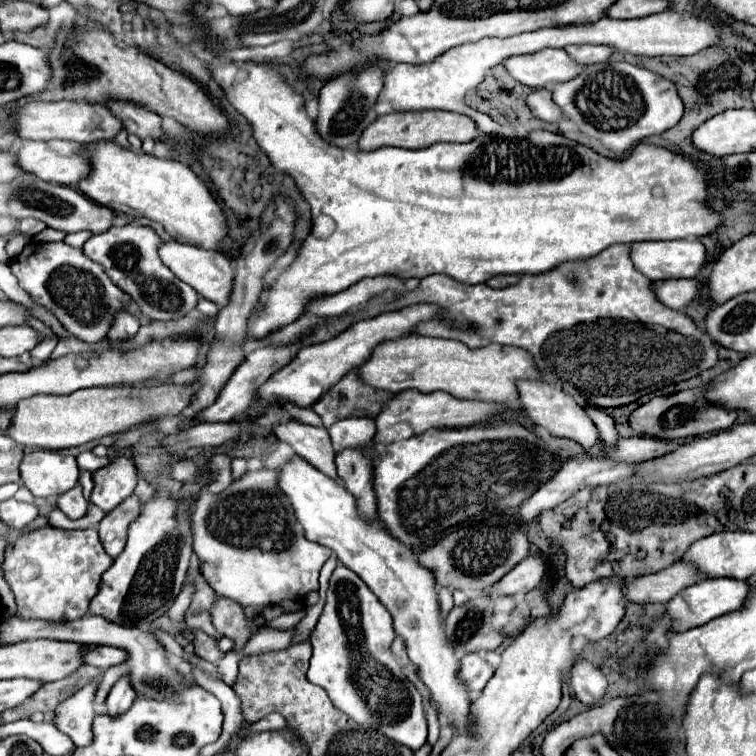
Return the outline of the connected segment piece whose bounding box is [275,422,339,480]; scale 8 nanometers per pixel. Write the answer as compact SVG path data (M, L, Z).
M285 422L275 426L275 434L279 440L291 444L291 448L317 470L333 480L339 480L335 472L335 450L325 428L307 426L301 422Z

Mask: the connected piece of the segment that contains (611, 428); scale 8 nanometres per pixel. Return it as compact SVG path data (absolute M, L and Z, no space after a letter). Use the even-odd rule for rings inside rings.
M587 406L587 414L589 414L591 420L595 422L595 426L597 426L597 430L599 430L599 436L601 436L607 444L613 444L613 442L619 438L611 416L607 416L605 412L601 412L601 410L593 408L593 406Z

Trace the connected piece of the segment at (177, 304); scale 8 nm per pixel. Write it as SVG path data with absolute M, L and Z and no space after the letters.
M127 224L121 228L113 226L107 232L91 236L85 242L83 252L91 260L101 264L101 250L133 250L135 256L125 258L125 264L119 264L119 268L117 266L105 268L107 276L113 280L115 286L127 292L135 300L135 304L139 304L139 310L149 320L177 320L197 306L199 294L191 286L187 286L183 280L179 280L167 266L161 264L157 256L157 244L161 242L163 240L155 234L155 230L147 226L139 226L139 224Z

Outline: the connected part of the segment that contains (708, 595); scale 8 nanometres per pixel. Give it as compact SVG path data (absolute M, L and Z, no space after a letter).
M717 578L717 580L701 580L667 602L667 618L671 620L669 632L685 632L695 626L703 626L709 620L733 612L735 608L741 608L749 596L749 584L745 580L735 578Z

